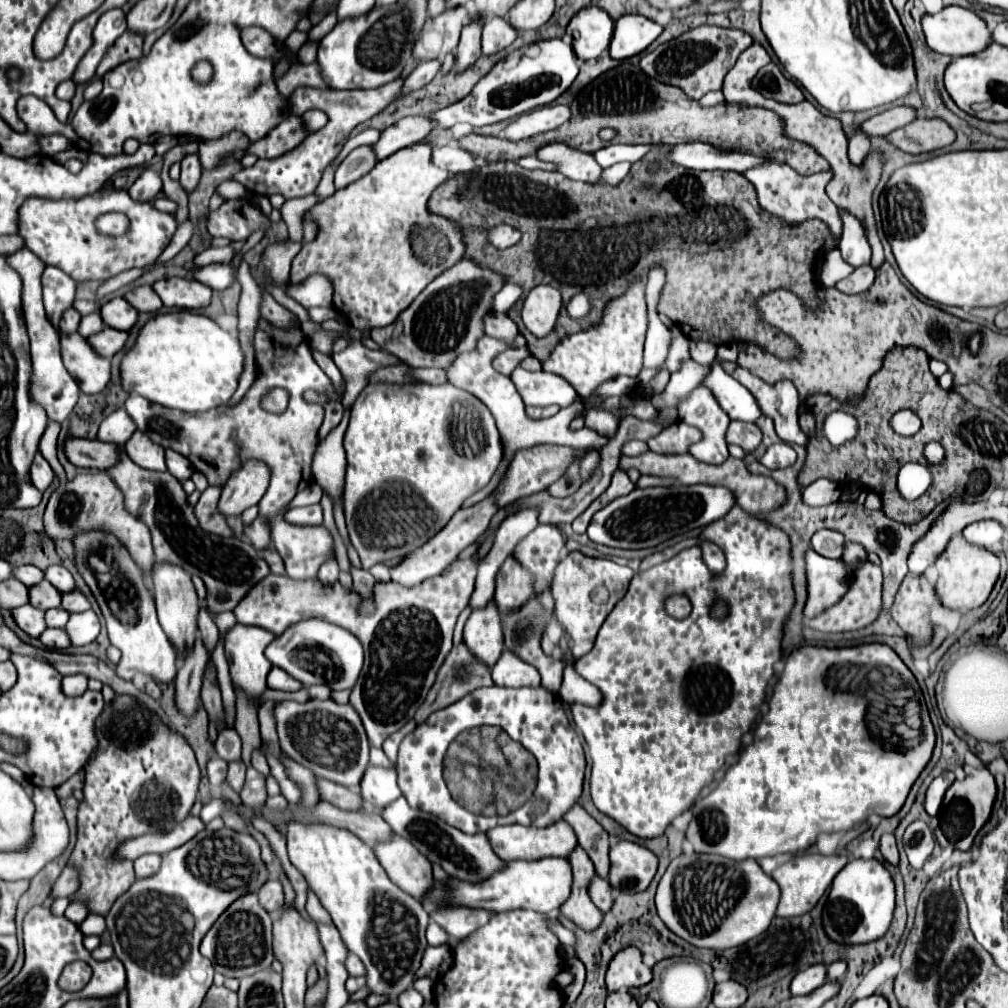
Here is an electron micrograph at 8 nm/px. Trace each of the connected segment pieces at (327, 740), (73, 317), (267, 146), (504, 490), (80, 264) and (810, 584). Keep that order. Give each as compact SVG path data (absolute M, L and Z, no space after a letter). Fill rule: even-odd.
M311 699L307 703L279 701L273 707L273 717L279 745L293 761L307 767L317 777L341 783L343 787L359 785L361 773L365 773L365 765L369 763L369 741L357 711L349 703L337 705L331 699Z
M71 307L63 313L63 319L61 319L61 333L63 335L71 335L71 333L77 333L79 329L79 321L81 321L81 315Z
M289 115L287 119L287 125L279 125L261 140L251 143L245 155L251 153L258 158L272 159L295 149L309 135L309 131L299 115Z
M539 445L533 449L521 449L521 453L515 453L505 477L501 479L501 485L493 491L493 499L495 499L497 509L511 505L523 497L545 491L553 481L557 481L557 477L563 475L563 471L571 463L571 459L579 457L581 453L583 453L581 449L565 449L561 445L557 445L557 447L555 445Z
M113 185L81 199L29 197L19 207L19 235L23 237L25 247L43 263L59 267L75 281L105 281L121 271L149 265L163 253L175 231L177 223L173 215L157 211L151 203L133 201L127 191ZM109 211L127 213L131 219L129 235L109 239L95 231L95 219Z
M809 549L805 553L807 569L807 601L805 617L815 617L821 609L833 605L845 595L845 585L849 583L849 569L843 559L827 559Z

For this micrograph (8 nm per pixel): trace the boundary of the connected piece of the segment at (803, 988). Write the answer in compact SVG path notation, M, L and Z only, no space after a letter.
M811 965L799 971L791 981L791 995L809 995L825 983L825 965Z

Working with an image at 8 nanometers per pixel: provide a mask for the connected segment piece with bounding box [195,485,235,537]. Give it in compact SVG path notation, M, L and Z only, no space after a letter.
M213 485L213 487L207 487L201 493L199 503L195 505L197 507L197 519L199 519L199 525L205 531L215 533L215 535L221 535L221 537L233 537L235 535L233 529L227 525L225 515L217 507L219 497L221 497L221 491L223 491L221 485Z

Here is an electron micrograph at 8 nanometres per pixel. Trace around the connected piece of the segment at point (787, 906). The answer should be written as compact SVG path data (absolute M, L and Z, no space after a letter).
M807 853L807 855L795 855L785 865L775 869L771 877L781 887L781 901L777 907L777 915L779 917L793 917L793 915L801 915L801 913L807 913L809 909L813 909L815 903L819 901L819 897L831 885L833 877L847 865L847 861L849 859L845 855L825 857L819 853Z

